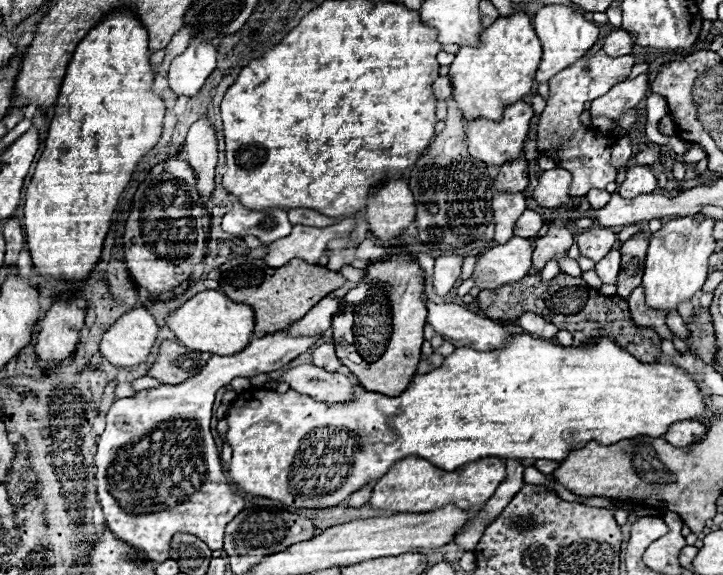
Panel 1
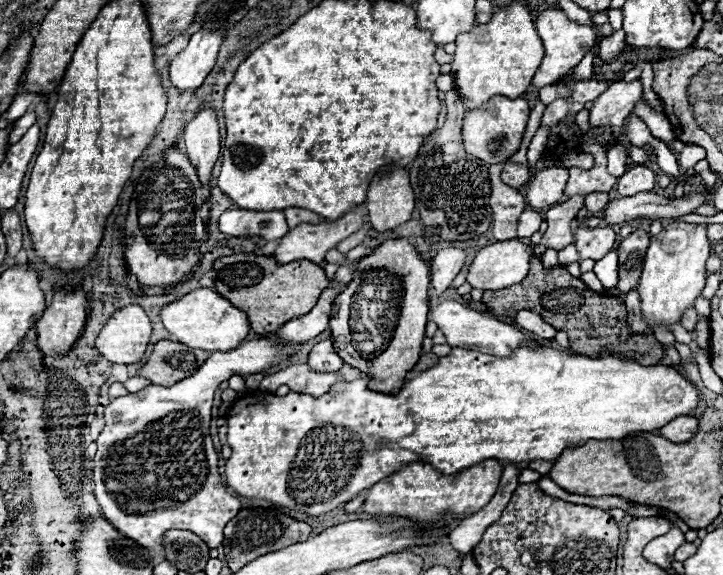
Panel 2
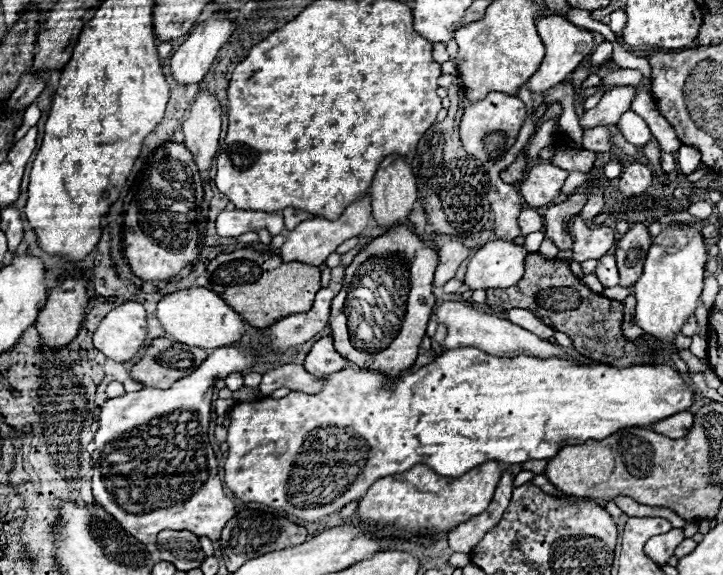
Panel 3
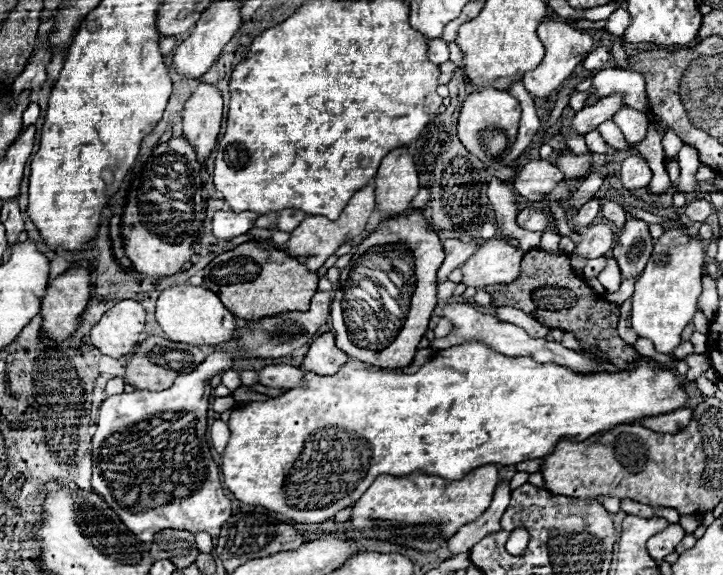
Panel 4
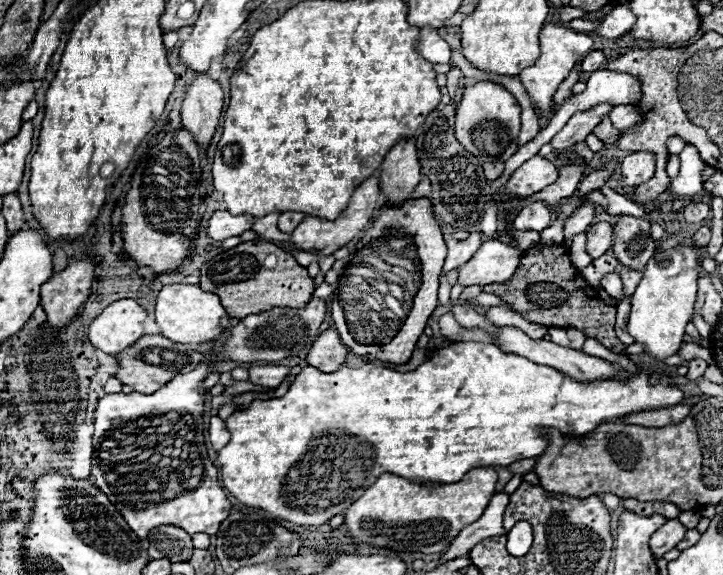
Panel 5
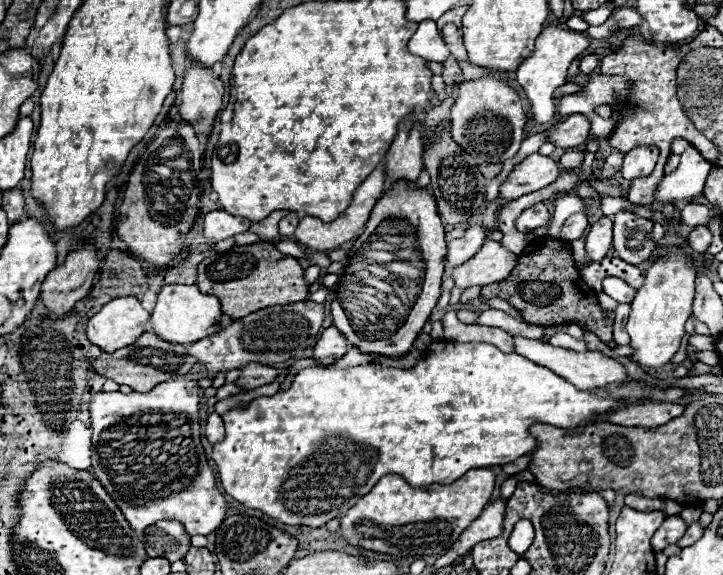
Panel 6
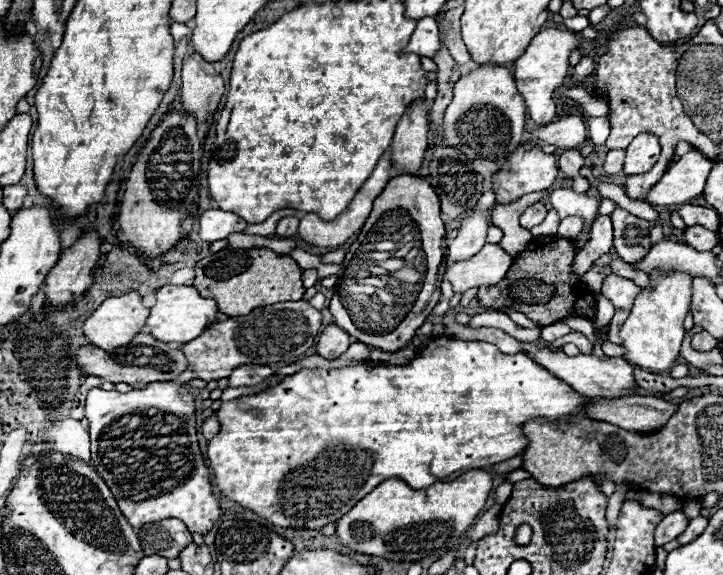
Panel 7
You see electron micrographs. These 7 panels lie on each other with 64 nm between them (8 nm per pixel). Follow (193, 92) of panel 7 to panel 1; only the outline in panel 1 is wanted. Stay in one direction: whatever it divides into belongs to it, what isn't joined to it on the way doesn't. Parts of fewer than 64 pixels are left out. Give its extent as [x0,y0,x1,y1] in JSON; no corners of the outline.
[186,118,218,198]

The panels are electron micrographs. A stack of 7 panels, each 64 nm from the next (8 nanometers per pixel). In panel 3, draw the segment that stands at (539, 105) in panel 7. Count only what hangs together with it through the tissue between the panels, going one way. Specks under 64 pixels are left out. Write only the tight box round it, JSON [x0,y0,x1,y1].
[526,14,594,92]

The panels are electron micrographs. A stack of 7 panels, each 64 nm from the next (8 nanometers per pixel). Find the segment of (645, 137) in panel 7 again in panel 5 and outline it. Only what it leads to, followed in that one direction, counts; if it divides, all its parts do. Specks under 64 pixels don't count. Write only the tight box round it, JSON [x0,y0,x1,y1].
[622,152,654,186]

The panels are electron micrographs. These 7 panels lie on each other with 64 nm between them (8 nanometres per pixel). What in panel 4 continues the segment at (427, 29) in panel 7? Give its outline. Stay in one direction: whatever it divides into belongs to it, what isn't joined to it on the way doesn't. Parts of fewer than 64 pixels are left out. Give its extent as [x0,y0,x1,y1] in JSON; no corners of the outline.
[428,40,448,64]

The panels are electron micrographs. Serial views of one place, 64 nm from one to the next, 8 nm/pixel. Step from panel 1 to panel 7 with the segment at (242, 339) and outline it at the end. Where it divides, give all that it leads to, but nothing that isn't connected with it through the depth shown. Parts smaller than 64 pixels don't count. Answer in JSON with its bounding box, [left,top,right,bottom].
[146,284,218,344]

